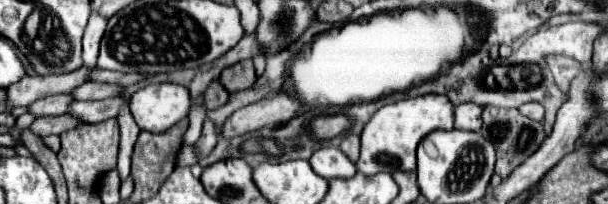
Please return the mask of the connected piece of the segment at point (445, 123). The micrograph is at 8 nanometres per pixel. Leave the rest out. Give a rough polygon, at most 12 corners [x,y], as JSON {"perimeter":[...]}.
{"perimeter":[[445,95],[381,107],[363,127],[357,169],[413,171],[419,141],[453,129]]}

